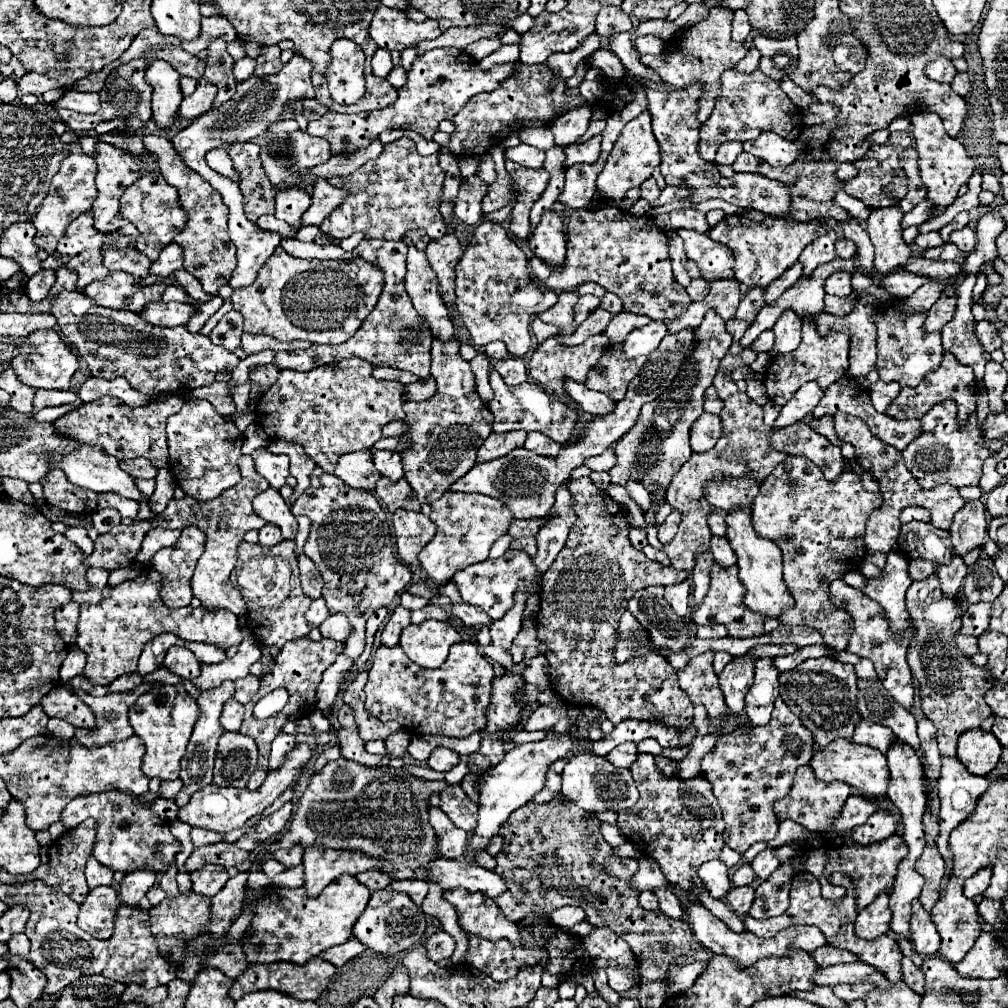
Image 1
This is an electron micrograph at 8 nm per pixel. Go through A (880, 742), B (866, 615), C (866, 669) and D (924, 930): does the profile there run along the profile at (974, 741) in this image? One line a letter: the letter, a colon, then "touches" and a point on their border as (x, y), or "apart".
A: apart
B: apart
C: apart
D: apart

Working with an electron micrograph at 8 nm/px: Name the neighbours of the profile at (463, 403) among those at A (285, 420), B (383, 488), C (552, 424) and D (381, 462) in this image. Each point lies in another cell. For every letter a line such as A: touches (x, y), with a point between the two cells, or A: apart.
A: touches (403, 410)
B: touches (412, 489)
C: touches (492, 416)
D: touches (400, 462)

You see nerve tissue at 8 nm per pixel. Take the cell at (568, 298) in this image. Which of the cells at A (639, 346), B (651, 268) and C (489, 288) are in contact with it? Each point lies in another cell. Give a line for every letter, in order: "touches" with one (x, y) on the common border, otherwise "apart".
A: apart
B: touches (566, 290)
C: touches (549, 308)

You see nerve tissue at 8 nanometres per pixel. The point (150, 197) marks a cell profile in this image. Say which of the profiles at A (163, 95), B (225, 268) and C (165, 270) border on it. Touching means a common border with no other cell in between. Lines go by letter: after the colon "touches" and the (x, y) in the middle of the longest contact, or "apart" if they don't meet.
A: apart
B: touches (178, 201)
C: touches (161, 251)

